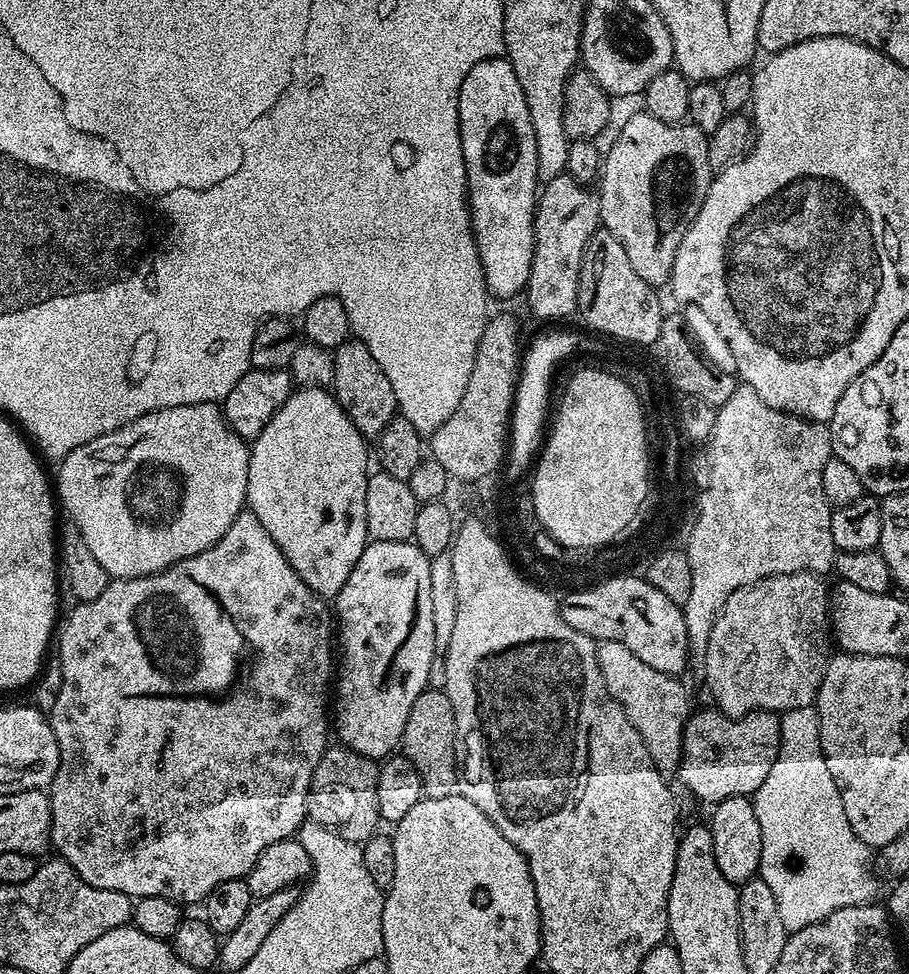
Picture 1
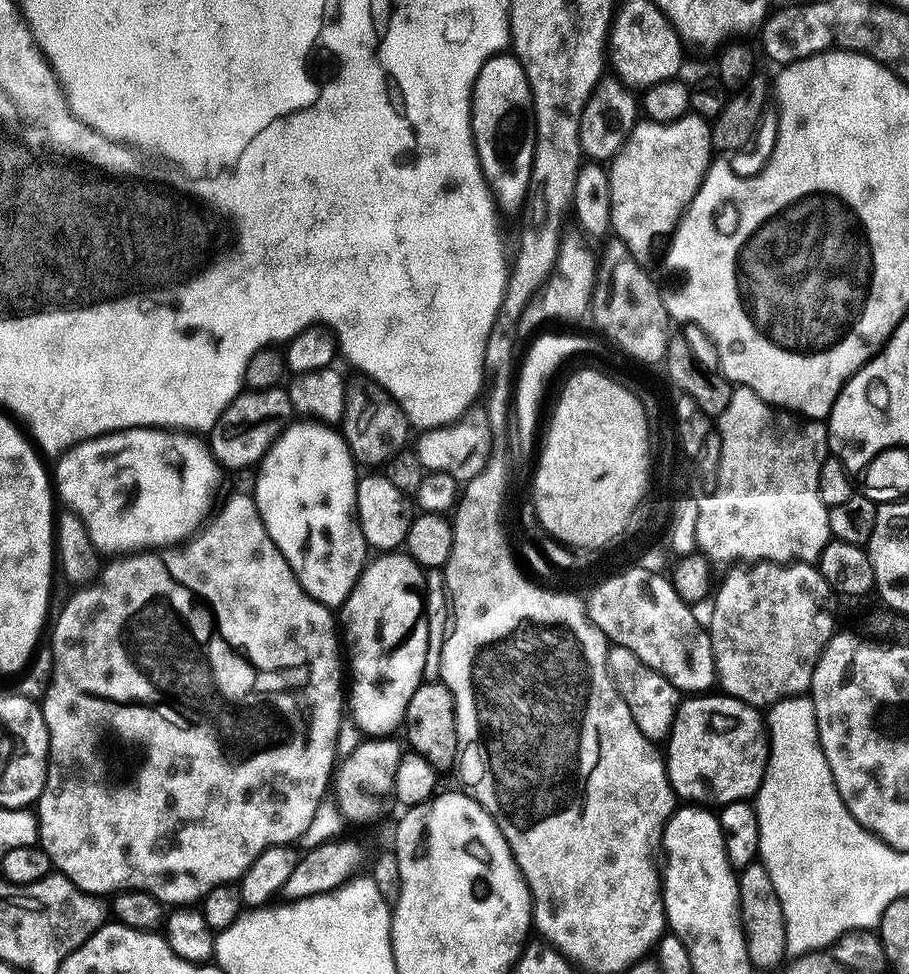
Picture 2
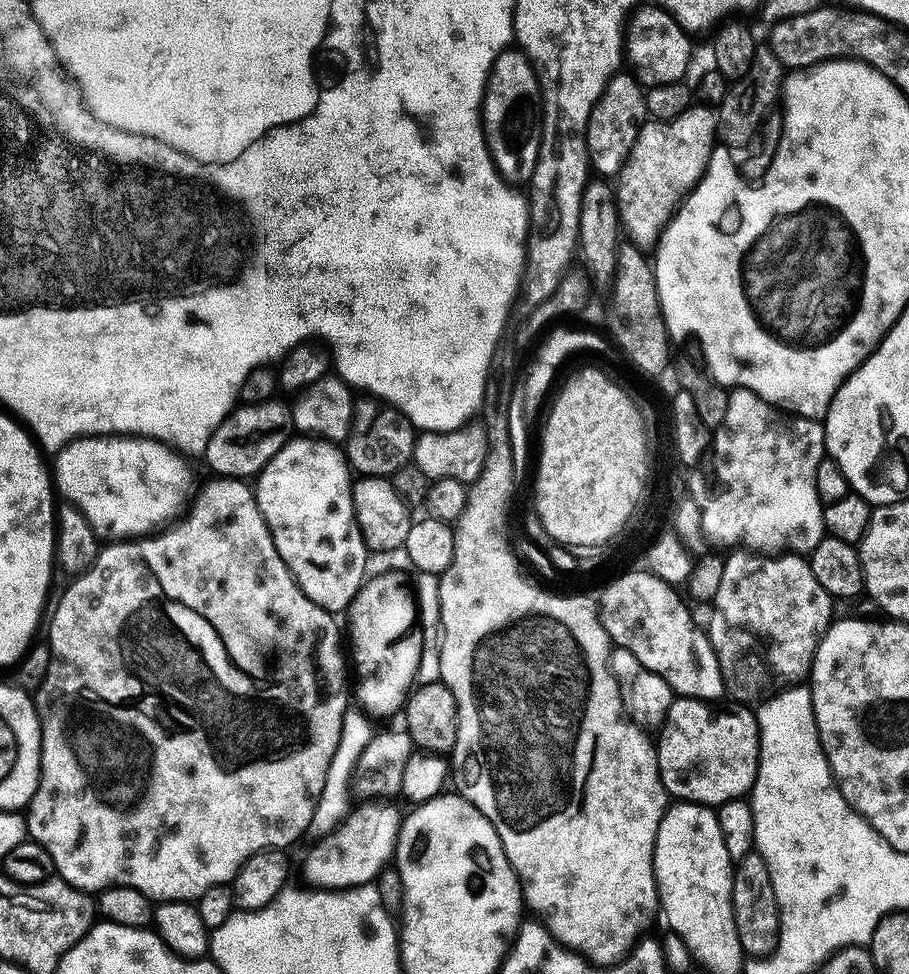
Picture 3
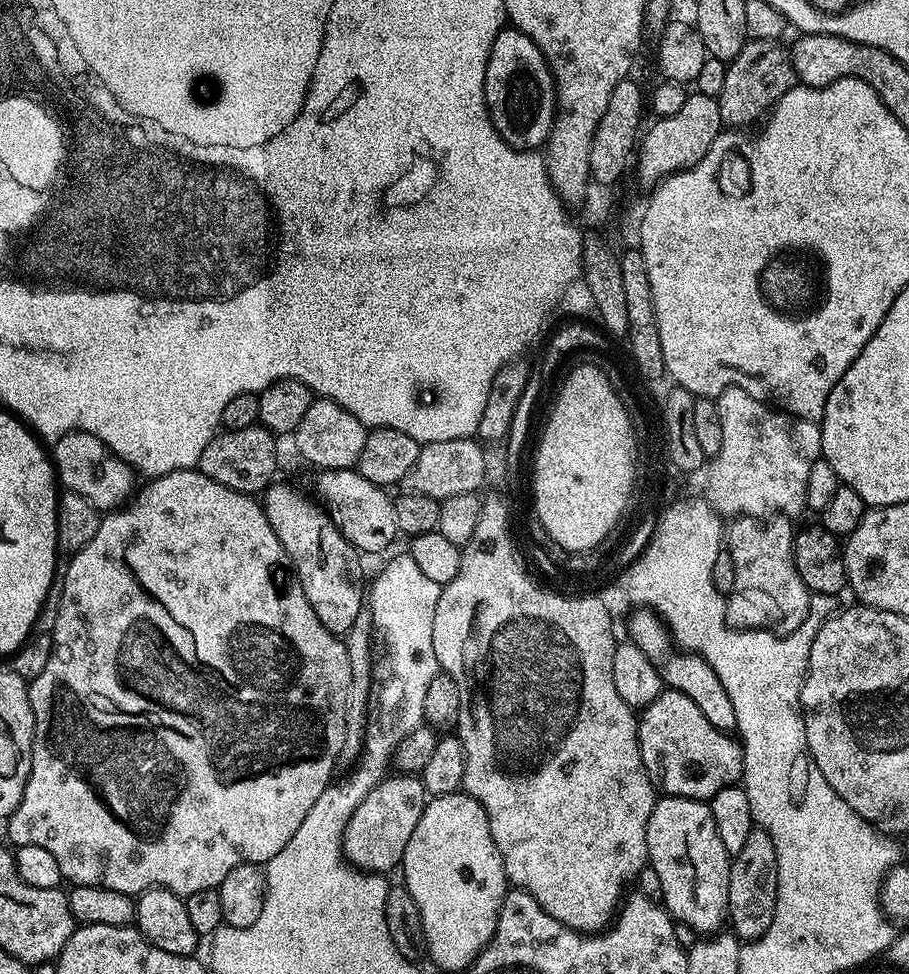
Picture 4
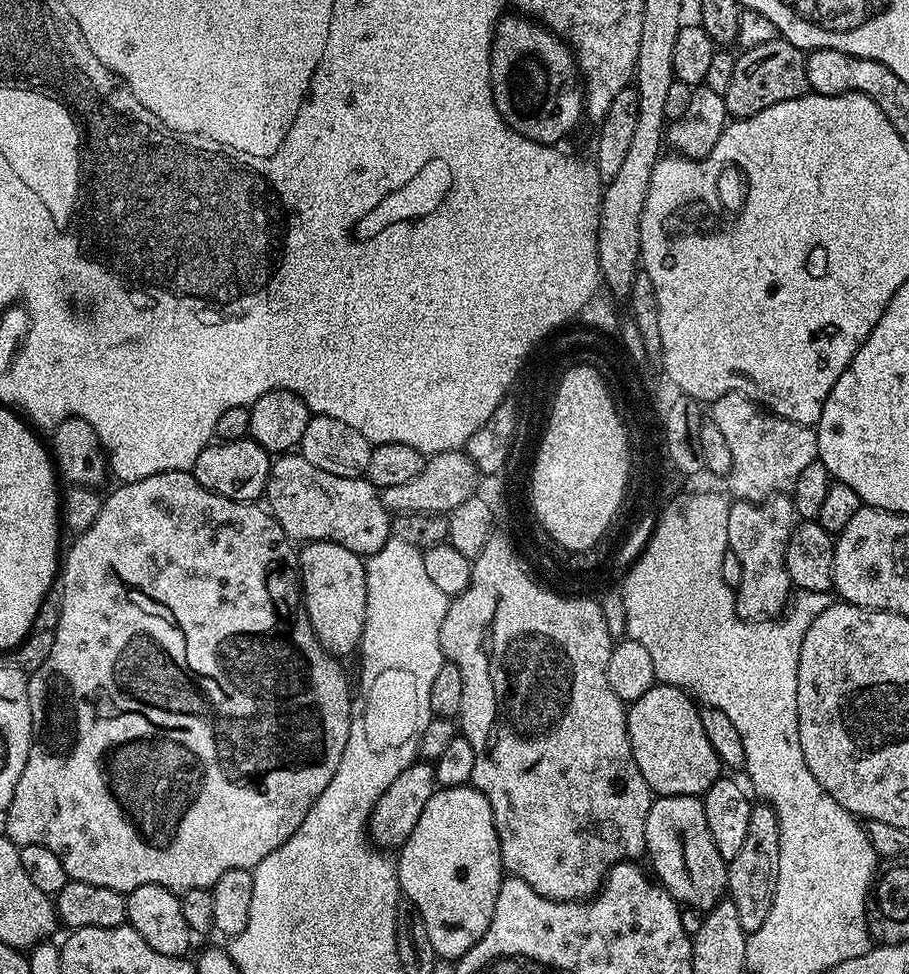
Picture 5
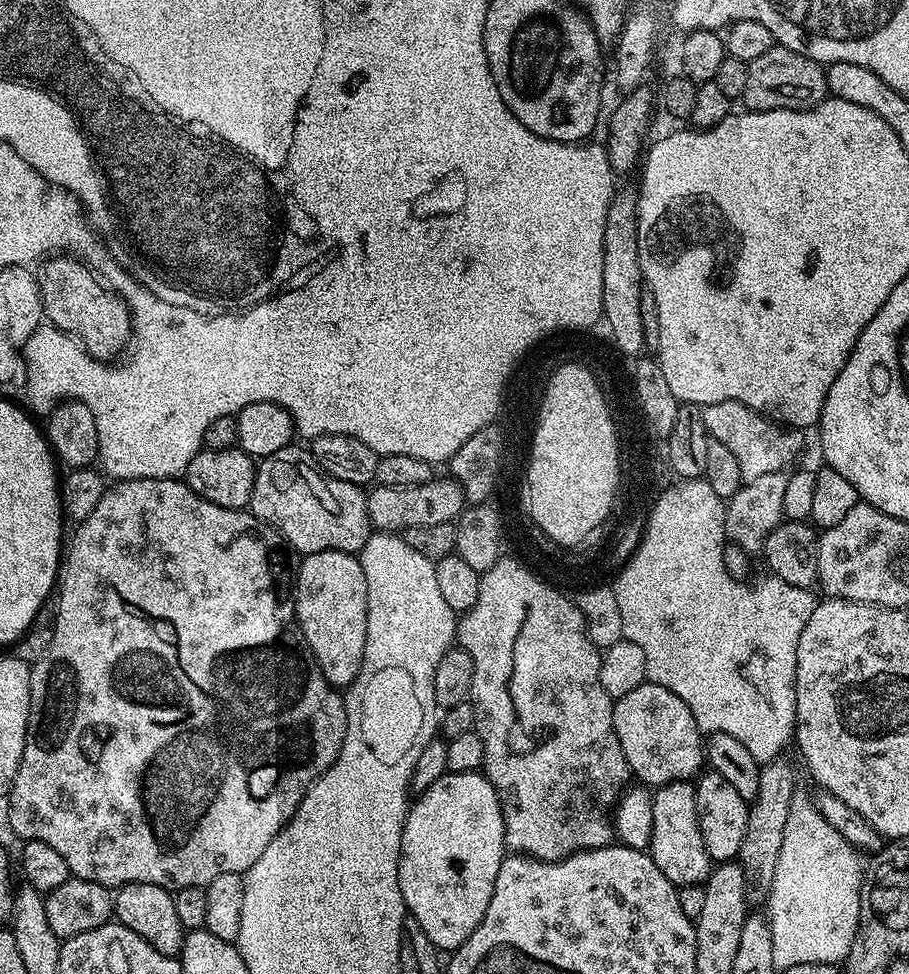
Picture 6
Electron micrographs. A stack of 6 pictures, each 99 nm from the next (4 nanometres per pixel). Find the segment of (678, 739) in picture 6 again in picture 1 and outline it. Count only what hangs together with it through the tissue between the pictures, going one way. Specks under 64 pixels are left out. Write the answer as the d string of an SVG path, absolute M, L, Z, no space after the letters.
M715 706L693 711L684 727L684 741L678 777L708 806L735 796L753 797L766 782L780 749L780 716L775 712L751 712L742 717L728 716Z

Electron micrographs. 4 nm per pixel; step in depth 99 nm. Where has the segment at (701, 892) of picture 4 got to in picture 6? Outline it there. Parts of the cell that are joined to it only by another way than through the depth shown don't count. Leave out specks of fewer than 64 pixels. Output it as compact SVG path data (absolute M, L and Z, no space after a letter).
M687 780L661 784L652 796L652 840L647 851L653 862L677 886L703 885L714 867L714 861L706 854L706 842L702 842L702 830L698 826L696 786Z

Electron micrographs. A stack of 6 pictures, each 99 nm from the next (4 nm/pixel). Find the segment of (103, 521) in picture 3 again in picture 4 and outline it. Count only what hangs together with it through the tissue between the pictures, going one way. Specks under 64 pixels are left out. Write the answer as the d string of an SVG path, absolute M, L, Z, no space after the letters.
M71 432L55 441L54 448L54 467L59 483L69 492L82 494L82 498L86 498L86 502L90 502L96 509L119 509L133 495L134 469L110 452L94 432Z

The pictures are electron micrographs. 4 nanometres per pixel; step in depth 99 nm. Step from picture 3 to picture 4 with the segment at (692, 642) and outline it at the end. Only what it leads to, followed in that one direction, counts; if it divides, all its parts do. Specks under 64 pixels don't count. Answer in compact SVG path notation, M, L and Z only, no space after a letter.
M633 611L627 617L627 624L628 632L632 635L629 636L631 643L636 644L638 650L642 650L642 654L646 654L646 658L650 658L653 666L660 671L661 681L671 691L686 694L686 698L690 698L690 702L694 702L698 706L698 710L702 710L702 714L706 714L706 718L710 718L710 724L715 728L735 729L734 706L730 703L730 694L726 694L718 674L714 674L712 667L701 656L697 656L695 652L678 650L673 637L670 635L668 624L655 611Z

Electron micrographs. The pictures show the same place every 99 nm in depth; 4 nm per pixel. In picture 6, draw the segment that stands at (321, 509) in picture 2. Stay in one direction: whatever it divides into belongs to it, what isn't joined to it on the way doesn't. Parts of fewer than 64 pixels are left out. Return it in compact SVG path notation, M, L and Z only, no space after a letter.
M315 552L301 559L294 572L296 621L322 670L337 690L347 689L358 678L366 650L368 595L366 574L351 552Z

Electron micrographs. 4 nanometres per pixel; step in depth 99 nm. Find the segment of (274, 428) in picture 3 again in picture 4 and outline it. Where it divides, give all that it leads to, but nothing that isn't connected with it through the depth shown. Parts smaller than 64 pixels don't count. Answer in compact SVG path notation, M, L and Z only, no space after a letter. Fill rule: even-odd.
M259 423L251 424L246 430L224 430L213 436L212 441L202 450L198 470L230 490L249 494L260 494L273 483L276 472L277 437ZM261 491L261 492L260 492Z

